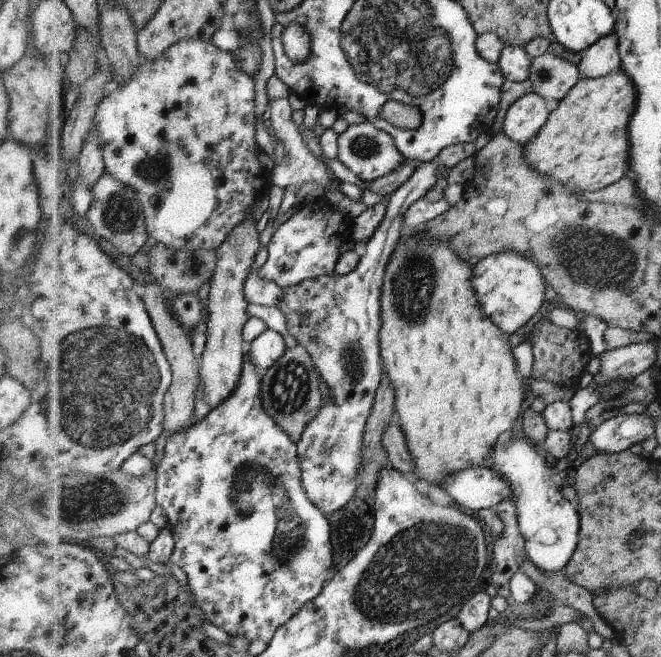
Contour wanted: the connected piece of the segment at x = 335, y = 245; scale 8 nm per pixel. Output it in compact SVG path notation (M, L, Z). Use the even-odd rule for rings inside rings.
M311 197L310 200L296 203L292 216L279 226L268 245L269 258L259 272L272 282L278 282L284 289L301 284L306 279L335 272L334 266L337 266L340 246L344 242L340 232L342 218L340 212L327 207L327 203L319 212L314 212L312 206L316 200Z

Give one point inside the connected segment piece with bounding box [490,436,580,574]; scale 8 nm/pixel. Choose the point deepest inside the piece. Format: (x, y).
(549, 524)

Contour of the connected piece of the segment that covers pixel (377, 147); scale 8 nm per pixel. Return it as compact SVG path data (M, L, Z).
M372 123L352 124L346 131L338 135L337 159L362 181L373 181L380 177L386 177L397 171L406 162L405 155L398 150L396 140L389 132L375 127Z

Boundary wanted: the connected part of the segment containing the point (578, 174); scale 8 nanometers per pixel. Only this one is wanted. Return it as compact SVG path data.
M618 70L615 73L597 78L597 79L584 79L578 81L577 85L574 85L570 90L568 96L564 100L559 101L558 107L549 112L549 118L546 124L542 126L540 132L530 142L524 144L525 163L534 171L539 172L541 175L551 178L558 184L565 186L572 193L592 193L594 191L604 189L608 185L612 185L613 182L620 180L625 176L625 173L629 170L629 137L628 137L628 124L630 117L633 114L634 105L636 105L637 90L634 88L631 78L622 70Z

